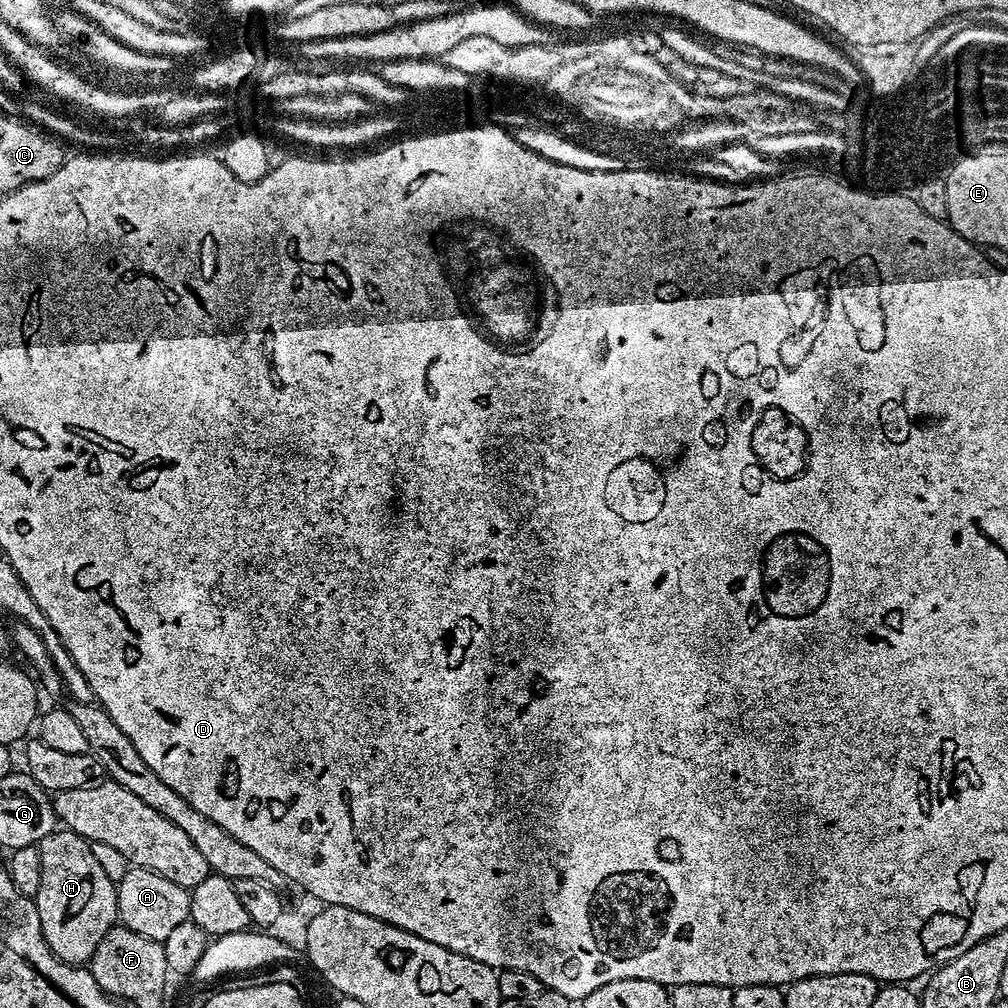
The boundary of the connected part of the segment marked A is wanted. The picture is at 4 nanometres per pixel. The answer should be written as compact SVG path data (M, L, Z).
M129 867L126 878L116 885L116 915L119 923L134 930L134 934L142 934L151 940L163 942L166 934L174 931L174 926L182 926L182 922L189 919L189 910L189 889L145 868Z

